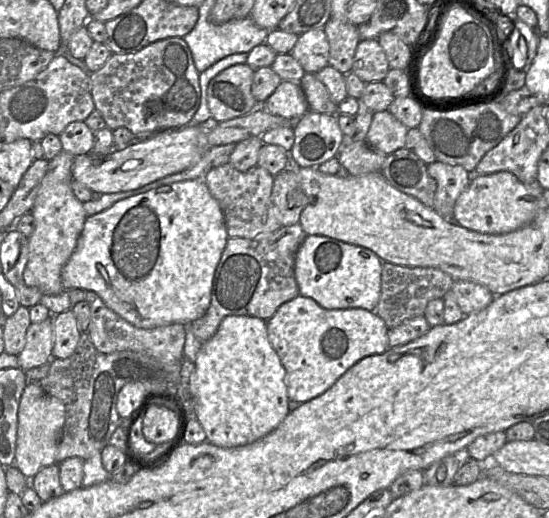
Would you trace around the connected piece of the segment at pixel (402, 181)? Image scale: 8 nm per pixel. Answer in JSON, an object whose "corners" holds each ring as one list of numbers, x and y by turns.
{"corners":[[404,147,386,156,382,174,396,189,433,208,437,185,427,167,414,152]]}

